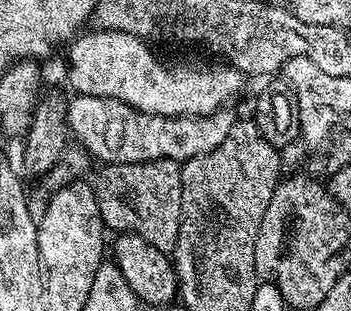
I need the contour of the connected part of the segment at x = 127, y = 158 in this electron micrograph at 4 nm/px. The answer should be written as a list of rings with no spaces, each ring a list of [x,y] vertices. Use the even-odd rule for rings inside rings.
[[[72,95],[67,108],[67,123],[71,125],[71,136],[94,158],[103,164],[148,164],[151,160],[192,160],[194,156],[209,154],[225,142],[231,127],[235,125],[236,113],[220,110],[212,116],[154,116],[139,112],[120,100],[101,96]]]

